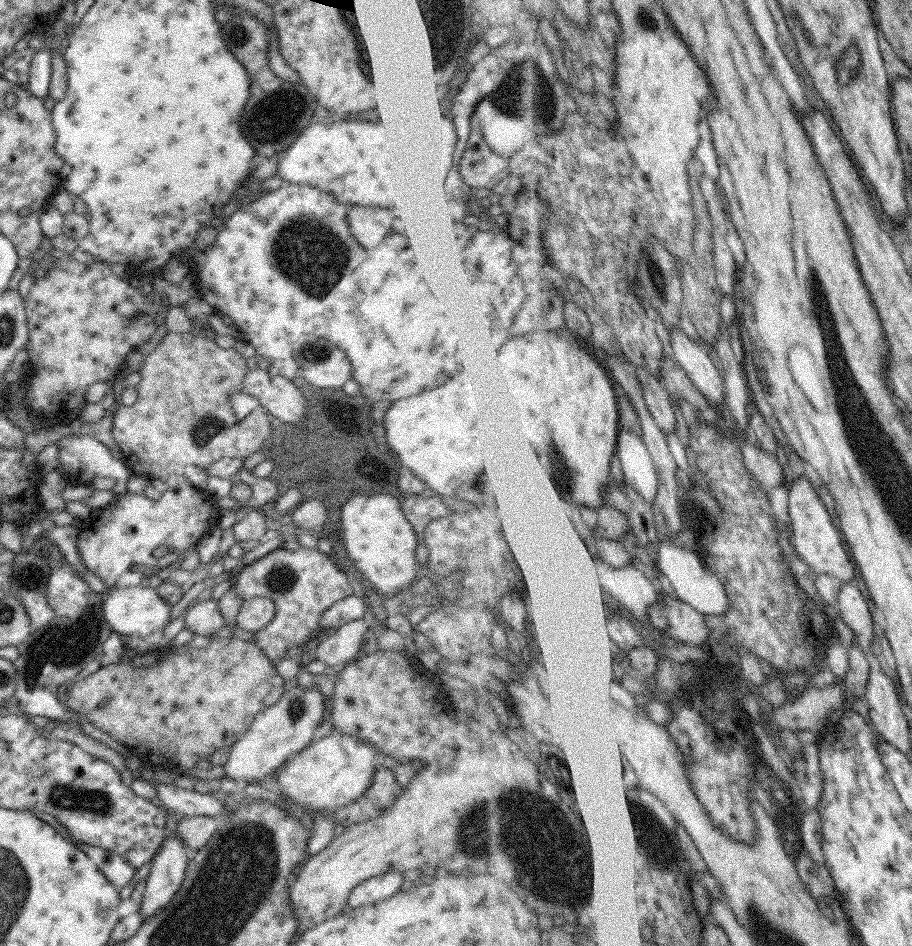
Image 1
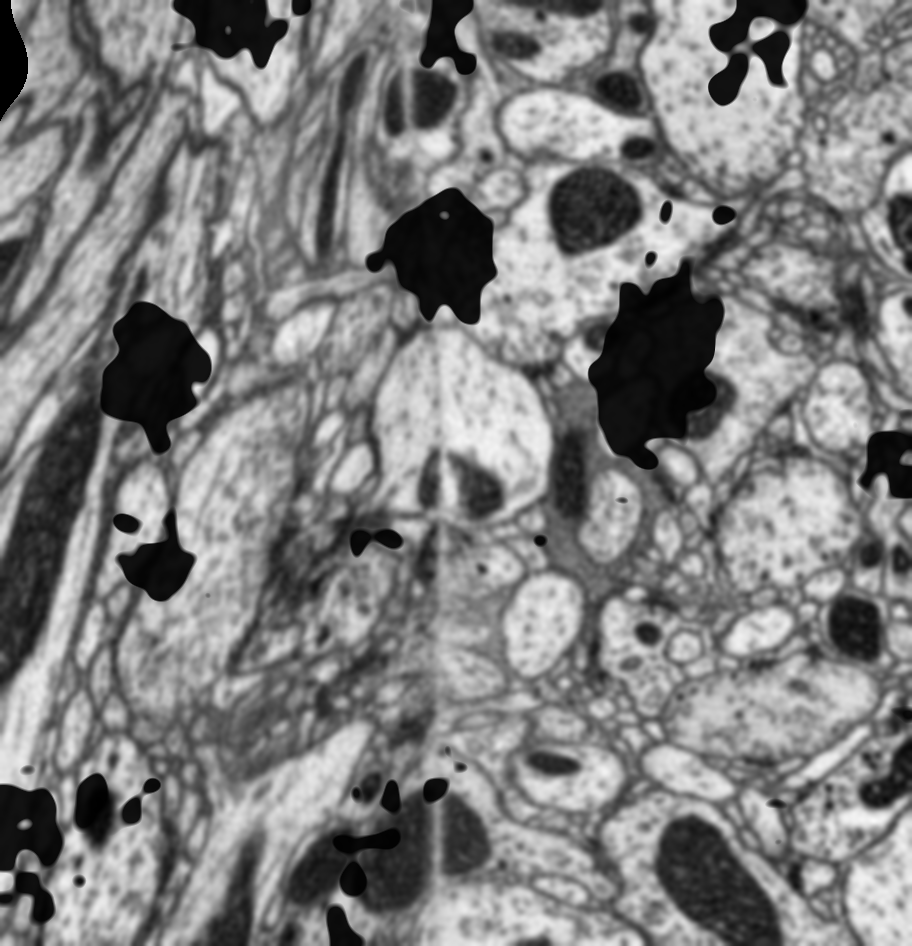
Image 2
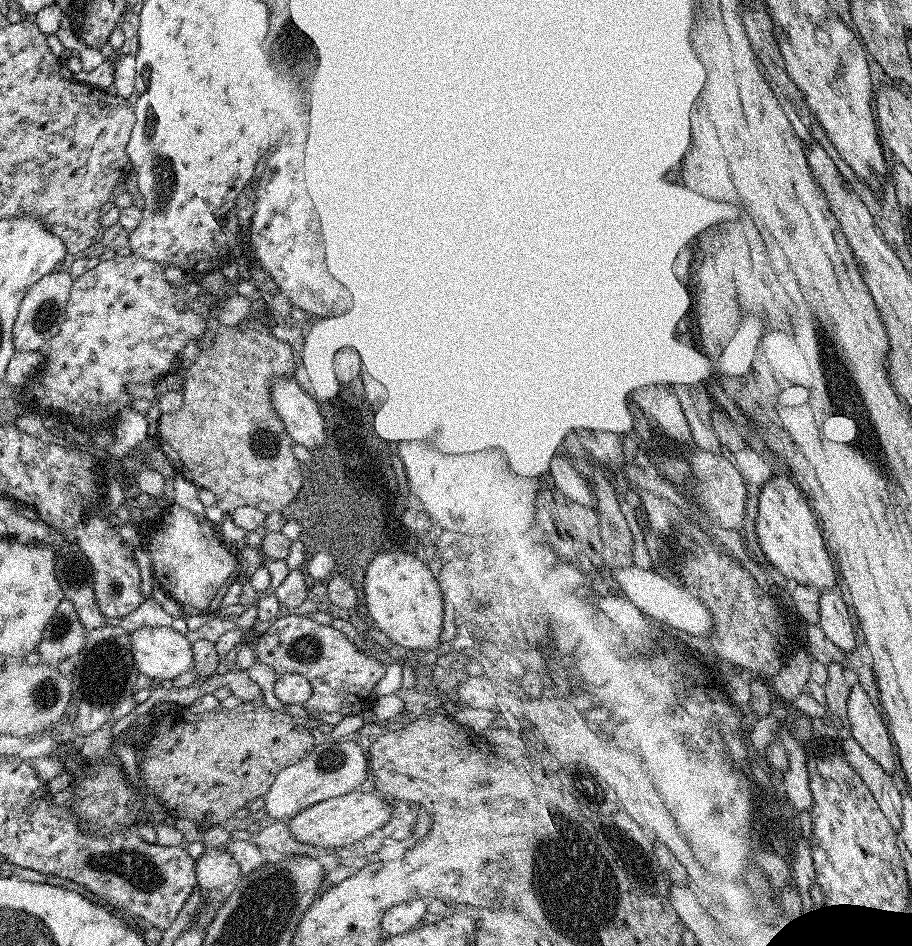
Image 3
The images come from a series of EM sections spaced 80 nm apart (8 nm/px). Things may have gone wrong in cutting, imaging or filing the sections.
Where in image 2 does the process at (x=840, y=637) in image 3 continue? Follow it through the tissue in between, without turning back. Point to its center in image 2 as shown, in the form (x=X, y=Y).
(x=91, y=632)

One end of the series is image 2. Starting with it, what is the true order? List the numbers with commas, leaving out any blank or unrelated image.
2, 1, 3

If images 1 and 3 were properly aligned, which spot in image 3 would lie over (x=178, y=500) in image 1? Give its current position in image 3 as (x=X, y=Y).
(x=216, y=545)

